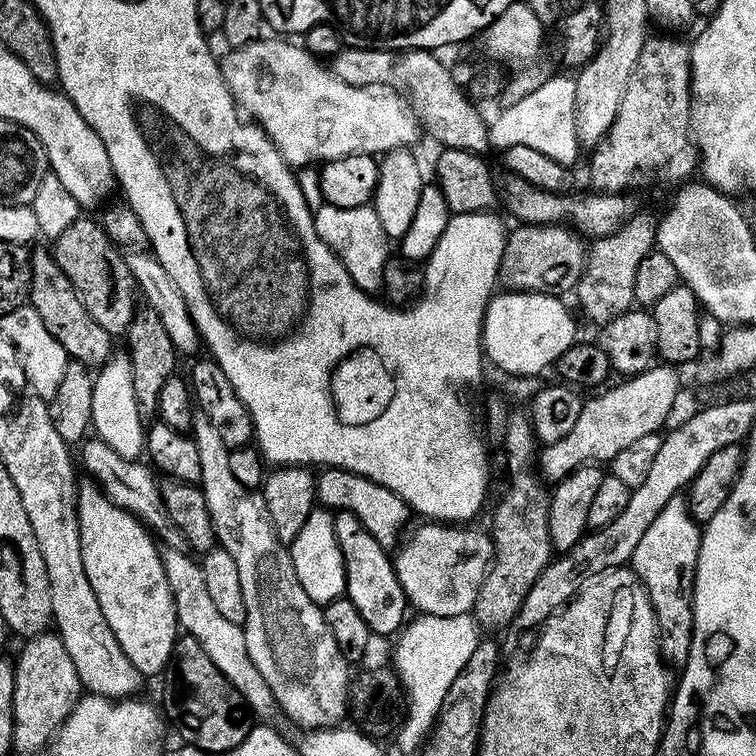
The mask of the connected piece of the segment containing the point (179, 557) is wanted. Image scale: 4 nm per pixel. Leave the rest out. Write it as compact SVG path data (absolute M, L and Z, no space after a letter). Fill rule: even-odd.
M167 546L160 548L162 570L166 570L166 582L170 582L170 594L174 598L177 625L187 635L193 636L202 646L202 650L206 650L206 654L210 654L210 662L214 662L214 666L218 666L218 670L222 670L222 674L236 687L238 694L242 694L242 698L247 702L249 709L257 717L268 718L264 716L277 715L276 699L270 694L270 686L266 686L266 678L262 678L258 674L254 662L250 662L250 654L246 654L246 638L244 637L243 627L227 620L215 608L214 601L210 599L210 594L206 591L206 581L202 579L202 570L199 563L195 559L192 561L191 558L193 559L188 552L180 552L176 548Z

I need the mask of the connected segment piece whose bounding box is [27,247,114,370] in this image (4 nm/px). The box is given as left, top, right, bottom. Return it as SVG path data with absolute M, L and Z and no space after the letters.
M33 247L30 252L32 277L27 303L34 310L38 310L38 318L42 318L46 330L50 330L50 334L54 334L58 342L62 342L68 357L82 362L89 370L99 369L113 354L114 337L106 330L102 330L102 326L98 326L94 318L90 318L90 310L82 306L82 298L78 298L70 278L62 274L62 268L58 266L55 255L49 249L47 252L44 248L35 248Z

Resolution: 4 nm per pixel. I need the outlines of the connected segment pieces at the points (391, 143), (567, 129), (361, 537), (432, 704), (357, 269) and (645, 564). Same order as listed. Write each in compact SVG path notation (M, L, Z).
M261 38L255 40L253 44L247 44L245 48L234 48L225 51L225 56L220 60L220 73L226 82L226 86L230 90L230 94L236 99L237 105L255 123L259 124L264 129L264 133L272 139L272 144L282 154L282 158L289 164L289 166L297 166L296 164L312 164L315 160L319 162L327 162L334 158L342 158L349 156L351 152L366 152L369 154L385 154L394 148L407 148L414 145L416 135L421 135L422 128L418 123L415 112L412 111L407 99L399 91L387 88L385 84L371 84L365 88L358 86L350 86L346 82L342 82L337 76L332 75L327 67L324 68L319 59L313 56L307 48L301 46L299 43L291 44L291 39L288 38L272 38L276 40L267 40Z
M552 76L543 79L539 86L522 99L509 103L495 119L492 118L488 128L489 145L495 149L507 150L510 146L528 146L532 150L554 158L565 168L571 167L580 151L576 130L576 107L574 99L577 93L573 77Z
M337 511L335 518L334 534L338 538L338 546L344 559L348 599L354 602L354 606L358 606L358 614L366 618L366 626L377 637L388 635L391 637L399 633L406 620L406 615L404 616L406 601L402 586L396 577L393 557L365 530L362 522L354 518L354 514Z
M471 615L467 616L425 616L409 619L402 631L395 637L397 648L391 663L400 678L403 699L408 699L408 717L396 736L396 744L404 752L415 753L428 739L436 716L440 713L446 690L450 682L458 678L458 670L466 666L474 646L478 643L478 625Z
M321 203L314 212L314 226L318 230L318 238L330 246L333 254L340 259L342 266L350 274L350 278L362 291L376 294L382 288L382 270L388 259L390 239L378 220L378 214L372 206L363 208L343 208Z
M683 495L675 496L670 498L670 502L666 502L666 506L662 506L658 518L654 518L654 523L646 529L646 534L638 541L638 547L630 561L632 571L636 573L650 598L664 663L676 670L682 670L686 666L694 634L692 603L701 535L701 525L690 514L687 499Z

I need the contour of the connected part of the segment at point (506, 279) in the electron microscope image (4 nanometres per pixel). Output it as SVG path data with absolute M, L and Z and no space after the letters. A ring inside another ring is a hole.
M525 224L507 233L500 263L499 283L513 292L571 293L584 269L586 244L571 227Z

